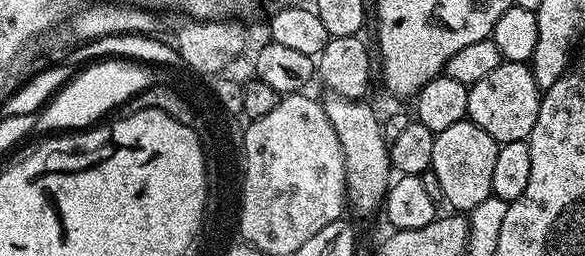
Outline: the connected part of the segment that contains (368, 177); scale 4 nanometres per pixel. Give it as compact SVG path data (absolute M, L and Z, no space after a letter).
M326 94L323 106L339 145L345 154L345 197L350 208L354 207L361 215L373 215L385 205L385 194L391 186L391 164L389 143L386 140L382 120L377 120L369 101L348 99L342 95Z

